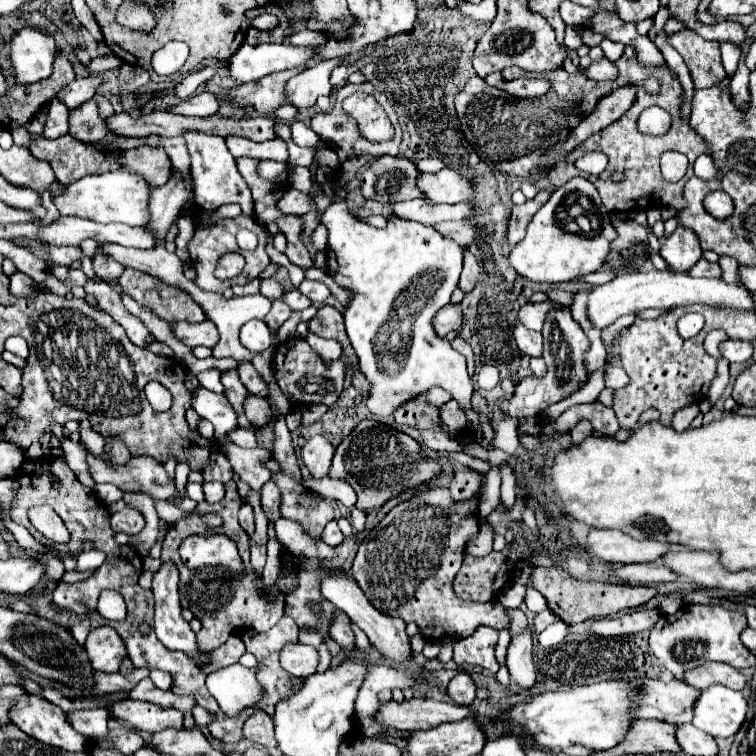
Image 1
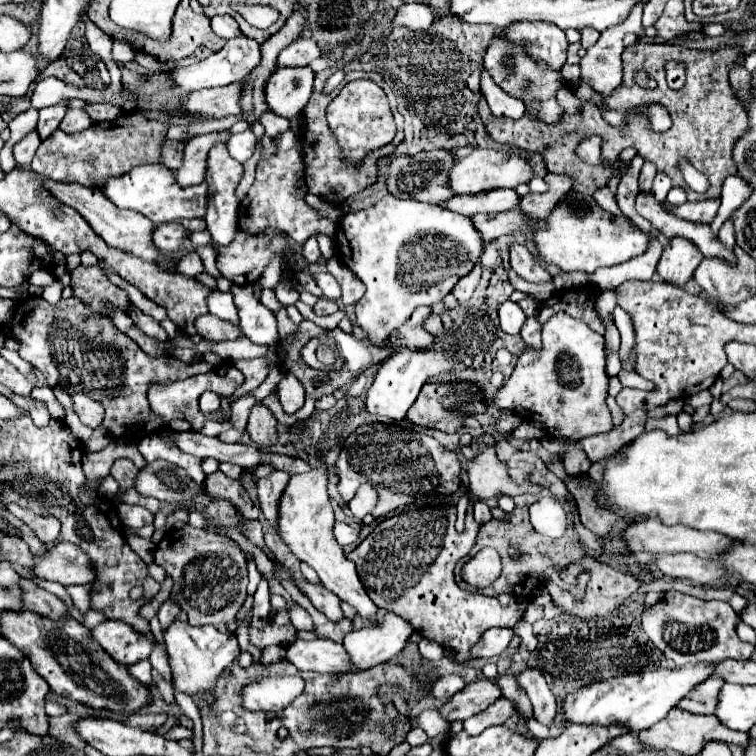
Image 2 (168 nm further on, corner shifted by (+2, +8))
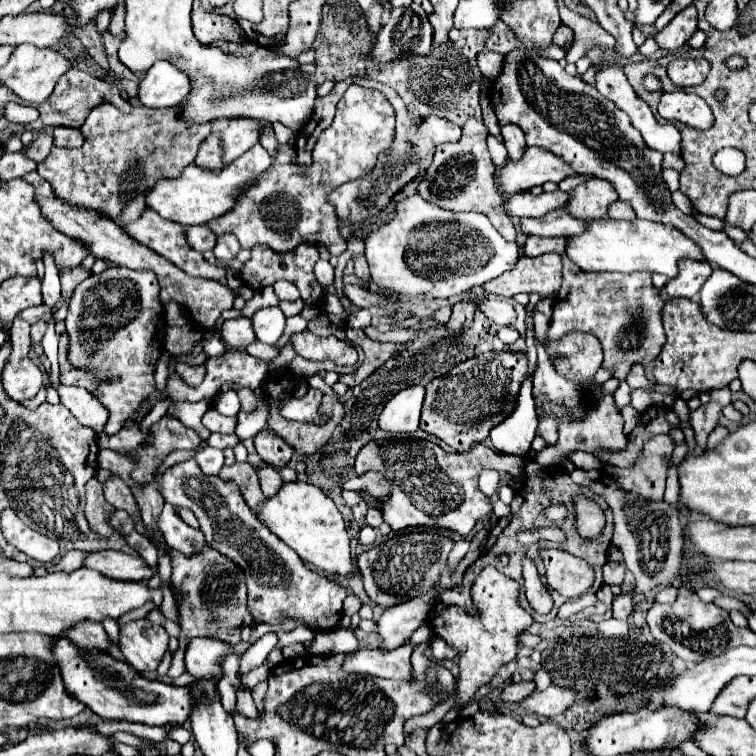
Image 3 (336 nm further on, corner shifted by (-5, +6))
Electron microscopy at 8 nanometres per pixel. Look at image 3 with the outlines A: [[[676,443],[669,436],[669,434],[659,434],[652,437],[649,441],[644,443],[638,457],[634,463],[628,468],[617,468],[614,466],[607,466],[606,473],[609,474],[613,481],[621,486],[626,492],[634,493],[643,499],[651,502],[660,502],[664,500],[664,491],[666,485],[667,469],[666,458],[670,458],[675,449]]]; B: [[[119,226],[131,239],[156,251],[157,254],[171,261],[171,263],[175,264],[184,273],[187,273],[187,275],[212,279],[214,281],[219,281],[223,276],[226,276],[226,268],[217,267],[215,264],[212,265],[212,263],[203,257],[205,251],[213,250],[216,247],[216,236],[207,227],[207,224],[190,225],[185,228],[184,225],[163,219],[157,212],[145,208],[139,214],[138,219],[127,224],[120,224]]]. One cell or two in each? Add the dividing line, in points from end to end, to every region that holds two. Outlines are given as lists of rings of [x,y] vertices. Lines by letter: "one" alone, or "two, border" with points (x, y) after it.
A: one
B: two, border (185, 228), (184, 239), (187, 244), (202, 254)

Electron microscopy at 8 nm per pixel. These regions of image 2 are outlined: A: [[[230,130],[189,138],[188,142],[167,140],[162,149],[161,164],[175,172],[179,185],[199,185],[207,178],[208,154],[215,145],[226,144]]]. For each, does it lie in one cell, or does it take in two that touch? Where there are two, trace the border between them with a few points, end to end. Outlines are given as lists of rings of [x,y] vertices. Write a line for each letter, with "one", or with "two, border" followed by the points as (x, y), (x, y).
A: two, border (185, 142), (183, 158), (175, 172)

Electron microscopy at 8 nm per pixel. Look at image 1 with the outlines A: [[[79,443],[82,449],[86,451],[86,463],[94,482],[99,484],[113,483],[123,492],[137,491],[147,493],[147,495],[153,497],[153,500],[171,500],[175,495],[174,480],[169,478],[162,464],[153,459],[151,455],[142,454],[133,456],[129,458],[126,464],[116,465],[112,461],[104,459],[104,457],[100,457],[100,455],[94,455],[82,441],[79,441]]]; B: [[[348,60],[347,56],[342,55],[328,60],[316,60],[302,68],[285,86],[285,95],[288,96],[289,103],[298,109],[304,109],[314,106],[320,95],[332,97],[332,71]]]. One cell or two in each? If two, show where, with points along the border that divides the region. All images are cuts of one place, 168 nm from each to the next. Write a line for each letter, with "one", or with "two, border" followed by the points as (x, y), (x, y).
A: one
B: one

